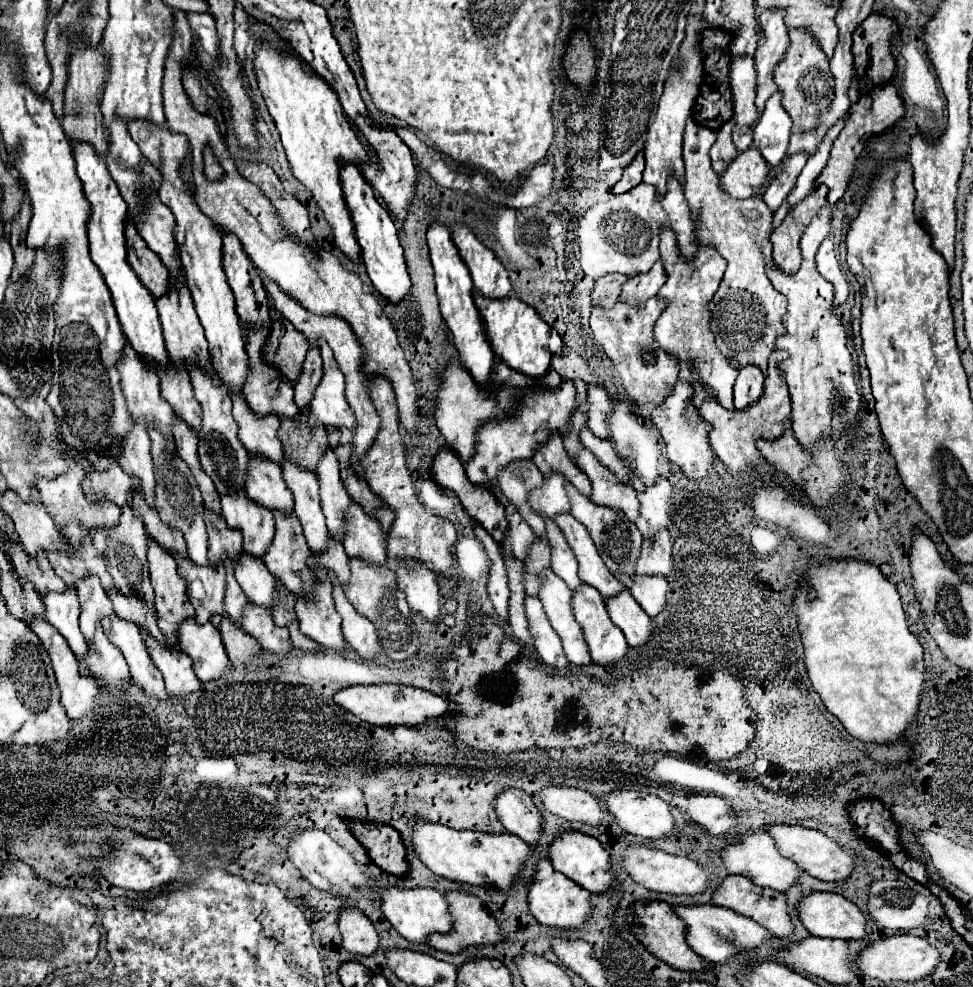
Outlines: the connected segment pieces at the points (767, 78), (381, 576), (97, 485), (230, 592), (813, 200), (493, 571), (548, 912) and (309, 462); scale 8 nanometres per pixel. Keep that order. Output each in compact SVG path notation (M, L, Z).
M772 9L762 11L758 23L760 23L760 41L754 53L754 65L756 65L756 109L758 115L762 115L764 105L770 95L774 95L776 83L772 81L772 69L780 57L784 57L784 49L788 47L788 31L782 21L784 13Z
M350 557L348 563L350 563L350 581L348 581L348 585L344 587L344 593L346 593L348 601L350 601L362 615L366 615L366 617L372 621L372 599L374 599L374 601L384 601L384 595L390 595L390 593L386 593L388 587L384 587L386 581L390 581L390 583L394 585L394 593L392 593L392 595L394 595L394 599L396 599L398 583L396 583L396 579L394 579L394 573L392 573L386 565L366 563L364 559L358 559L358 557Z
M112 463L112 467L108 471L98 471L94 465L90 465L86 471L86 477L82 481L82 489L92 499L106 497L122 507L128 503L130 493L138 491L140 487L132 477L128 477L122 471L122 467L118 463Z
M228 557L222 559L224 565L226 565L226 595L224 595L224 609L228 613L228 617L232 621L238 621L240 623L240 617L242 617L242 607L244 603L248 603L248 597L244 595L244 591L240 589L236 577L234 577L234 569L232 569L232 563Z
M824 185L816 187L804 201L800 201L782 221L782 225L770 235L774 263L786 275L794 275L800 269L802 253L800 253L800 237L804 227L810 225L812 217L826 205L826 189Z
M472 523L474 525L474 535L478 537L478 541L482 541L488 557L490 557L490 577L488 577L488 595L498 611L498 615L502 619L508 617L508 595L510 595L510 589L508 589L508 577L506 577L506 569L504 569L504 559L498 551L498 543L492 541L492 537L488 537L488 531L478 525L478 523Z
M540 859L536 865L536 873L532 875L532 883L528 885L528 905L532 915L542 925L552 927L582 927L588 921L588 915L592 911L592 905L588 901L588 891L576 885L566 875L558 873L548 859Z
M308 407L302 409L296 419L282 417L278 437L284 445L284 453L310 471L316 471L320 453L330 447L326 429L322 425L308 425Z

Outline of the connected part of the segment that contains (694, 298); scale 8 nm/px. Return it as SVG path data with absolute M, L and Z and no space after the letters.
M662 229L660 231L660 255L664 259L664 269L666 269L666 283L660 289L660 297L666 299L666 309L662 313L662 317L656 323L656 341L660 345L664 345L666 349L672 349L672 353L676 353L680 357L680 377L688 377L696 389L696 397L692 399L692 405L700 405L700 401L704 399L704 393L700 393L700 387L694 381L694 369L698 369L696 375L704 377L704 381L708 381L708 385L712 385L716 399L726 407L726 409L734 409L732 405L732 385L738 377L738 369L734 365L730 365L728 357L724 357L718 349L716 349L716 341L714 341L714 333L710 331L710 299L716 293L726 263L724 257L720 257L720 253L716 253L716 249L712 249L710 245L698 243L696 245L696 253L694 259L688 259L680 253L678 241L676 241L676 233L670 229Z

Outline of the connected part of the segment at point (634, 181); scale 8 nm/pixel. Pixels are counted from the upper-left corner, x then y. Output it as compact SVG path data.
M642 151L634 157L634 161L624 169L622 179L612 187L612 193L624 193L632 187L636 187L638 183L642 183L642 169L644 169L644 155Z

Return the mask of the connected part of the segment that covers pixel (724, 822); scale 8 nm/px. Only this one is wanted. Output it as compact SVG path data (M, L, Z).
M688 795L686 813L712 835L722 835L734 827L734 817L726 799L716 795Z

